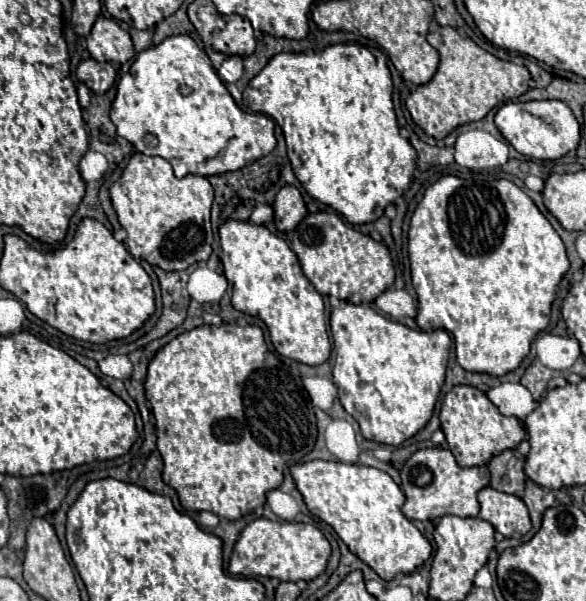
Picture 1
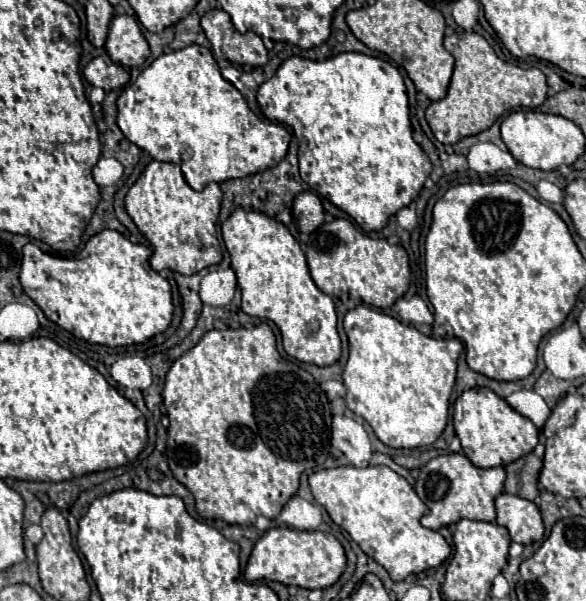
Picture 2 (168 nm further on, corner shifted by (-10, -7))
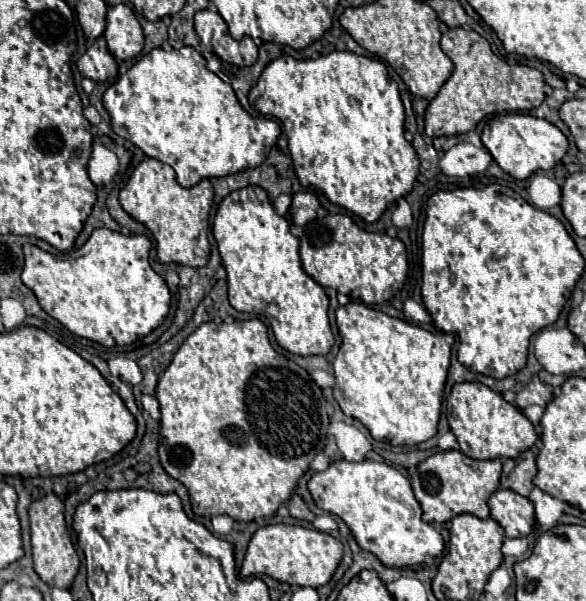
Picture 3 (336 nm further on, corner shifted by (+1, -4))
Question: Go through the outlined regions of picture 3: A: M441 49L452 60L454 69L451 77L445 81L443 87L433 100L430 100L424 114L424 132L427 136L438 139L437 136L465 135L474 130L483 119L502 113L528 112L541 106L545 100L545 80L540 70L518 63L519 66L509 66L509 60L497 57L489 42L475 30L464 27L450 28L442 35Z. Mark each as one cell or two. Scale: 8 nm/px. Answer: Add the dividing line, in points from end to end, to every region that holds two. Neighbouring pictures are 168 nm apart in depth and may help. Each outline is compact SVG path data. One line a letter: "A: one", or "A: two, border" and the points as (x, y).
A: one

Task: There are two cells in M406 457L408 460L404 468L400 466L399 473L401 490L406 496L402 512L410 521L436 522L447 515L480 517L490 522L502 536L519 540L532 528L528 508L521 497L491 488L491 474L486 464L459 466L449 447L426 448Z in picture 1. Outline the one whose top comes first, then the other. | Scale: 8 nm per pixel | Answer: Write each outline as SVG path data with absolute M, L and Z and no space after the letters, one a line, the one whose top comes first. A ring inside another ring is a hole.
M434 447L418 450L406 456L404 468L400 466L401 490L406 496L402 512L410 521L420 523L436 522L447 515L458 517L478 517L480 505L477 494L491 482L491 474L486 464L462 467L456 463L449 447Z
M488 485L478 492L477 500L480 505L478 517L490 522L502 536L524 539L532 528L528 508L521 497Z

